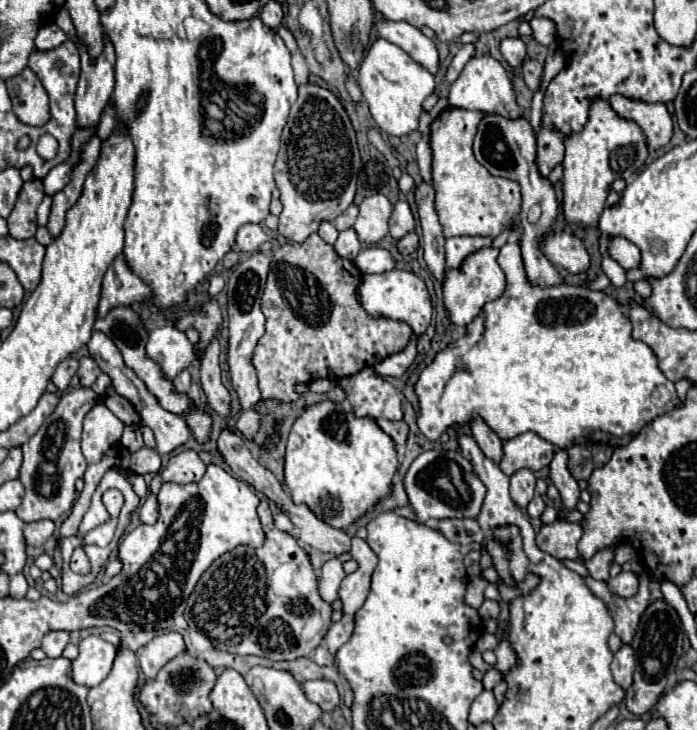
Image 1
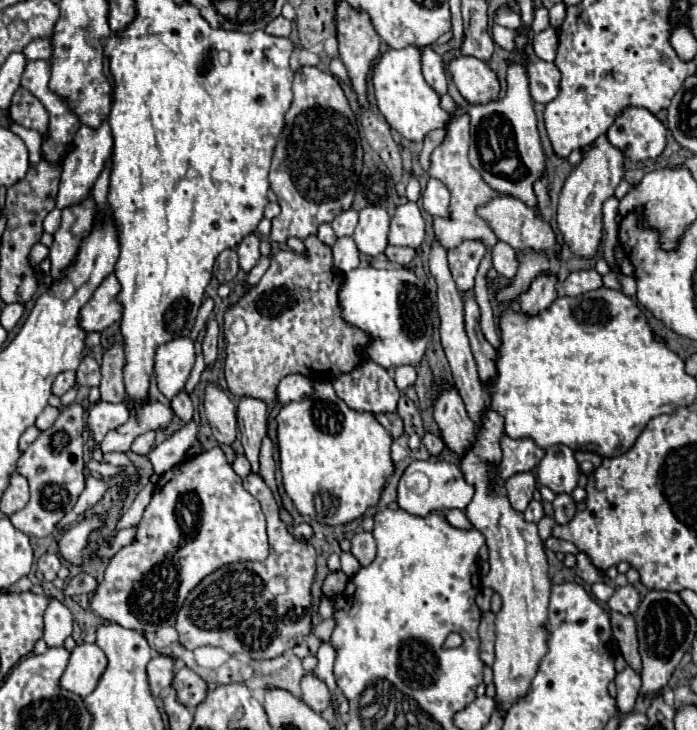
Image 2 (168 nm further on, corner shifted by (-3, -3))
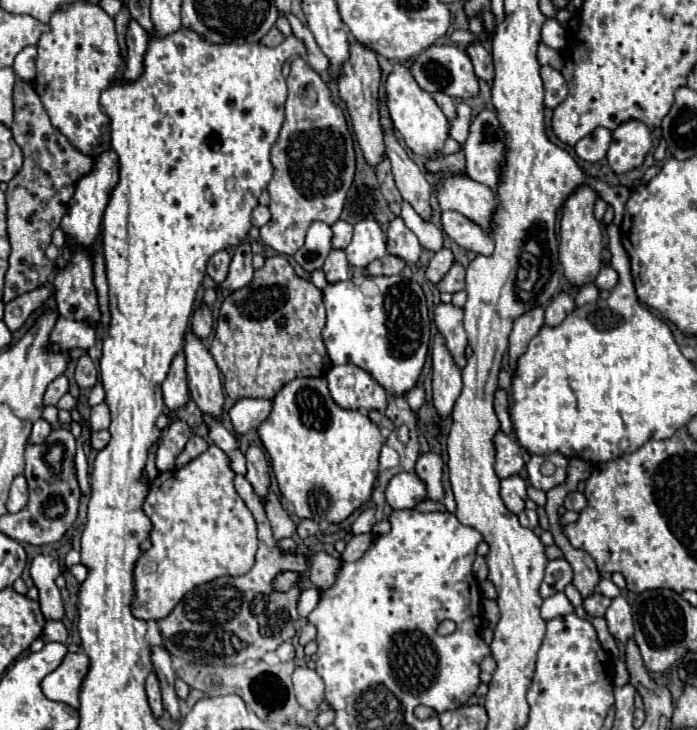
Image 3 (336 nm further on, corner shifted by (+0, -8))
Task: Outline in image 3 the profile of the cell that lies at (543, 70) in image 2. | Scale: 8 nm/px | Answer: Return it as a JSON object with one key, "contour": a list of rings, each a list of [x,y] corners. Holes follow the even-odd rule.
{"contour":[[[544,65],[542,71],[540,71],[540,75],[542,75],[542,81],[544,81],[544,95],[546,95],[544,97],[544,105],[550,107],[550,109],[554,109],[568,95],[568,85],[566,85],[562,73],[556,71],[550,65]]]}

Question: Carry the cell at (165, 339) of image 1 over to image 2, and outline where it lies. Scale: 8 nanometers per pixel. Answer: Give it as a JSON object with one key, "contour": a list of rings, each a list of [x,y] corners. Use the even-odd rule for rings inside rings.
{"contour":[[[187,336],[173,338],[155,350],[157,386],[165,398],[173,398],[183,390],[195,362],[193,340]]]}

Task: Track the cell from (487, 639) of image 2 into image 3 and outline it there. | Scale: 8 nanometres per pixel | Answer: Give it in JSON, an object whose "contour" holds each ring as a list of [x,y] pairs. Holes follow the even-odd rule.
{"contour":[[[486,657],[486,659],[482,661],[480,669],[482,669],[482,673],[480,673],[480,679],[482,679],[482,683],[490,683],[490,679],[492,679],[492,673],[494,673],[494,669],[496,669],[496,661],[494,661],[492,657]]]}

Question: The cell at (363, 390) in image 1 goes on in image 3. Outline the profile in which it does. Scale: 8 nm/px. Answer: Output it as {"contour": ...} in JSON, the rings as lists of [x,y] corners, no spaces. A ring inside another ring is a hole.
{"contour":[[[336,365],[326,373],[328,389],[332,399],[342,409],[358,411],[384,411],[386,409],[386,391],[380,387],[370,373],[356,365]]]}

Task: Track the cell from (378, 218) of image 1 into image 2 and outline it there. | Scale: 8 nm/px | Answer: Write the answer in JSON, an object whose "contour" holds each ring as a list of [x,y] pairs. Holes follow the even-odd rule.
{"contour":[[[367,206],[359,212],[359,224],[355,228],[355,244],[359,252],[367,256],[379,256],[387,248],[389,214],[381,206]]]}

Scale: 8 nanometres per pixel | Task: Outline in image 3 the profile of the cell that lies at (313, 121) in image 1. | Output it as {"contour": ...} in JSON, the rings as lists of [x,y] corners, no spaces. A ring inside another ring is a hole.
{"contour":[[[296,57],[290,65],[286,121],[272,147],[274,177],[268,183],[270,193],[270,221],[260,227],[260,237],[266,245],[282,255],[294,255],[304,245],[304,233],[312,221],[324,221],[334,225],[342,213],[346,193],[354,177],[354,141],[346,127],[342,109],[330,99],[330,89],[320,75],[302,59]],[[310,85],[316,89],[318,99],[312,107],[306,107],[298,93],[300,87]]]}

